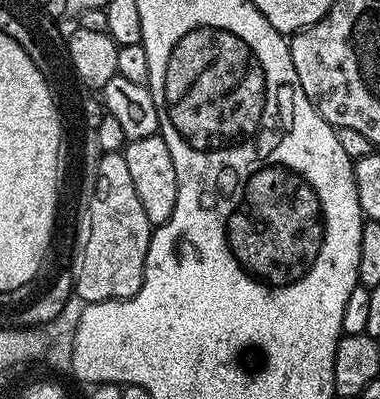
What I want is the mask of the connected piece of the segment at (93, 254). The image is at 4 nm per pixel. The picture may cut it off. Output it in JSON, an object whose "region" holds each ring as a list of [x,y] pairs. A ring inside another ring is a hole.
{"region":[[[102,153],[96,162],[96,182],[98,193],[94,194],[94,213],[90,214],[90,237],[86,237],[86,249],[83,255],[73,258],[74,293],[79,302],[91,301],[125,301],[134,297],[142,286],[146,252],[150,246],[152,226],[148,215],[144,215],[144,207],[140,207],[140,199],[136,196],[136,187],[132,187],[132,175],[128,171],[128,163],[122,153]]]}

